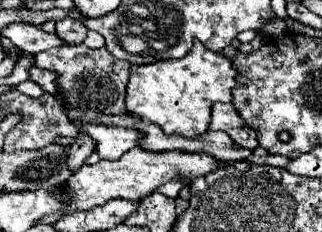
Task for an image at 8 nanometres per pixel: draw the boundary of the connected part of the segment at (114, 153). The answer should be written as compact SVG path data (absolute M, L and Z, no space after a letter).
M81 122L79 134L89 134L93 142L97 142L97 154L101 160L119 160L127 150L137 146L137 138L141 132L127 130L119 126L103 126L103 124L89 124Z

